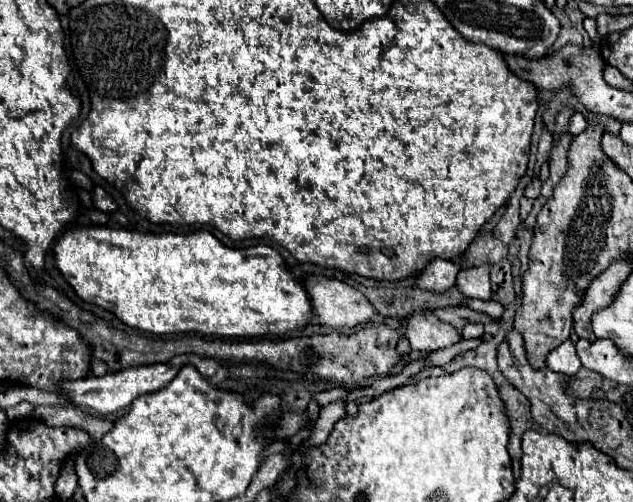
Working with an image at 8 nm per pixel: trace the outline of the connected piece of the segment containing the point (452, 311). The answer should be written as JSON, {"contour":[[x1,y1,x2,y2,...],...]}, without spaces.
{"contour":[[444,307,439,309,434,309,432,311,442,323,448,323,452,325,454,329,462,329,464,325,468,323,488,323,492,321,492,317,488,315,482,315,482,313,476,313,472,309,466,309,466,307]]}

